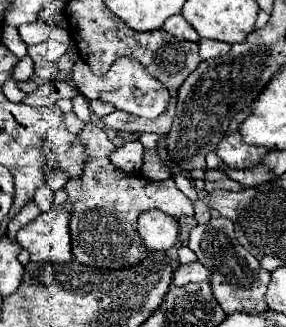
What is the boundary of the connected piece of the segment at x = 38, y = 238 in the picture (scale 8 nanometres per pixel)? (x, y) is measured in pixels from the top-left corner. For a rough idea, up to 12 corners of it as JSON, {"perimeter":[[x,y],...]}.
{"perimeter":[[70,210],[42,212],[16,240],[34,262],[70,262]]}

